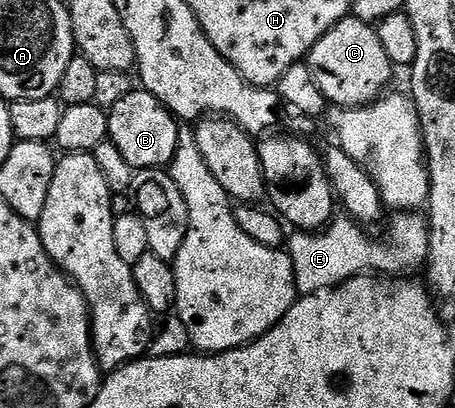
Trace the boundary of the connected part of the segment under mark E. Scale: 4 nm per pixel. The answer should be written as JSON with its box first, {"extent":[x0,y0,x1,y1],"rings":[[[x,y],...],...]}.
{"extent":[286,93,428,295],"rings":[[[393,93],[385,94],[383,97],[376,100],[371,107],[353,107],[351,109],[344,109],[339,112],[340,116],[336,119],[336,135],[338,138],[339,146],[343,147],[345,153],[354,160],[360,167],[363,167],[364,172],[376,182],[376,188],[380,190],[381,197],[384,198],[385,208],[392,209],[397,207],[398,210],[404,211],[401,215],[396,215],[392,219],[392,224],[388,227],[388,243],[383,243],[380,239],[371,239],[367,235],[365,228],[361,224],[357,223],[355,219],[349,219],[347,217],[333,218],[332,222],[322,231],[296,231],[289,234],[286,239],[286,250],[290,261],[294,265],[294,277],[296,278],[296,290],[300,295],[309,295],[310,293],[318,293],[320,289],[330,289],[331,287],[337,287],[340,283],[345,283],[348,279],[353,279],[359,275],[371,275],[373,273],[381,277],[400,277],[405,273],[412,273],[416,267],[416,263],[423,264],[428,258],[428,221],[423,214],[415,215],[412,210],[415,207],[423,208],[428,202],[428,165],[426,162],[426,148],[424,146],[424,133],[420,129],[420,114],[416,111],[416,105],[412,102],[411,98],[407,94],[404,95],[392,95]]]}

